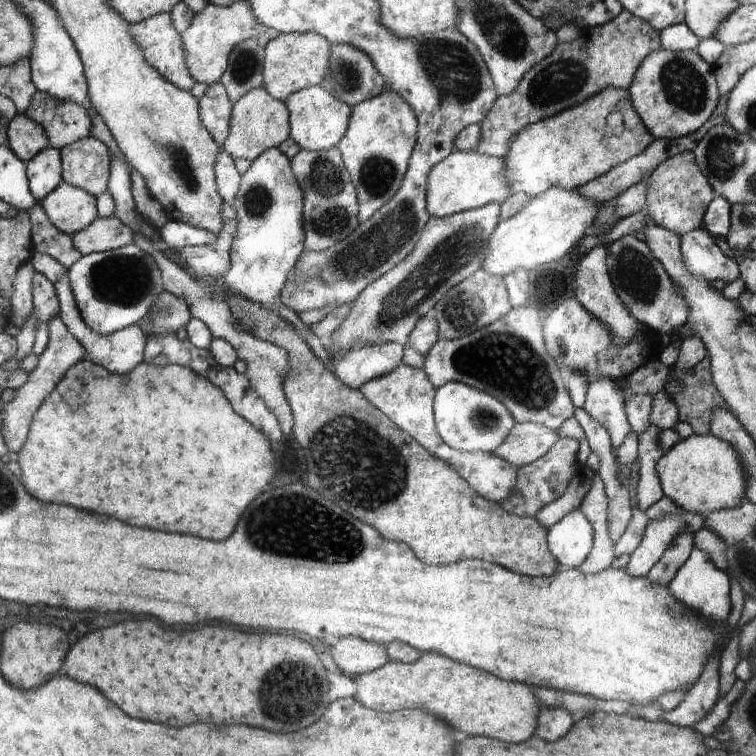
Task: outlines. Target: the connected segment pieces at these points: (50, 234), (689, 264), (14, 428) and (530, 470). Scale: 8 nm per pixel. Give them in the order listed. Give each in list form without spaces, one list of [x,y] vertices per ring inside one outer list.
[[[39,201],[38,206],[34,206],[28,212],[33,222],[36,251],[53,256],[66,268],[72,268],[76,262],[82,260],[82,250],[76,248],[74,235],[62,232],[52,222],[42,201]]]
[[[704,227],[681,236],[684,266],[696,278],[731,284],[740,279],[738,262],[722,253],[714,239]]]
[[[61,317],[50,321],[50,334],[52,338],[50,348],[44,354],[41,354],[39,365],[30,374],[30,382],[24,388],[18,389],[16,400],[10,402],[2,412],[2,418],[4,418],[4,438],[11,452],[16,452],[17,454],[24,450],[24,446],[30,440],[30,430],[32,430],[32,424],[34,424],[38,410],[52,396],[56,386],[66,378],[68,370],[84,358],[87,358],[86,348],[72,334],[72,330],[68,328],[68,324]]]
[[[559,438],[542,458],[536,462],[518,467],[518,482],[514,486],[514,494],[506,502],[501,502],[504,510],[518,516],[535,516],[536,512],[549,502],[564,496],[564,490],[570,485],[570,480],[577,473],[593,473],[585,464],[580,464],[576,458],[579,440],[573,438]]]

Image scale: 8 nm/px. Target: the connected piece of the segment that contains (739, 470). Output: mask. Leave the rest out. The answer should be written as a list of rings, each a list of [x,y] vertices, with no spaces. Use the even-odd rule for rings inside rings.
[[[693,432],[687,440],[677,442],[657,460],[656,474],[665,496],[683,511],[690,512],[692,518],[737,508],[746,499],[749,486],[741,455],[732,444],[712,433],[696,436]]]

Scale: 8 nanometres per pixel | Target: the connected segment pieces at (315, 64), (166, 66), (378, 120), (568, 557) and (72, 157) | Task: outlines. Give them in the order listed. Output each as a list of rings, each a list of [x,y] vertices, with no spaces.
[[[279,33],[265,48],[264,88],[274,100],[284,101],[290,94],[320,85],[329,70],[329,39],[316,33]]]
[[[160,13],[147,20],[142,20],[142,22],[131,24],[130,34],[132,34],[134,42],[138,44],[138,48],[142,50],[142,56],[146,62],[149,62],[150,66],[158,71],[158,74],[162,74],[168,82],[174,83],[174,86],[180,90],[188,92],[194,86],[193,75],[190,74],[189,66],[186,66],[181,33],[176,31],[170,13]]]
[[[395,90],[381,92],[377,97],[362,101],[351,110],[354,110],[354,118],[350,118],[349,128],[336,148],[341,150],[346,170],[356,189],[358,220],[361,225],[368,218],[372,218],[377,209],[381,209],[401,188],[401,182],[408,172],[409,161],[412,160],[413,150],[417,146],[418,123],[417,114],[410,108],[410,103]]]
[[[582,510],[568,512],[560,522],[548,529],[549,550],[557,562],[571,569],[582,566],[596,540],[593,524]]]
[[[91,134],[61,151],[66,182],[89,191],[95,197],[109,190],[110,154],[101,139]]]

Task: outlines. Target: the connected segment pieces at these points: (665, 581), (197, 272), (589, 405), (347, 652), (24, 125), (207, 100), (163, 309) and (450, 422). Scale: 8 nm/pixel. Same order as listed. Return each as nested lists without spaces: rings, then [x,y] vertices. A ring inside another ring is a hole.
[[[688,528],[684,534],[680,534],[662,555],[662,558],[652,566],[652,570],[648,572],[650,582],[656,582],[660,586],[668,586],[676,572],[684,566],[684,563],[690,558],[690,553],[694,550],[694,533],[688,532]]]
[[[226,201],[222,204],[222,224],[222,232],[214,244],[172,247],[187,273],[198,281],[200,278],[219,278],[230,270],[230,249],[238,232],[238,222],[234,208]]]
[[[598,378],[589,382],[583,409],[608,432],[612,446],[616,449],[632,433],[624,394],[612,378]]]
[[[342,636],[334,646],[332,646],[332,658],[336,666],[344,672],[352,674],[366,674],[373,670],[378,670],[389,660],[388,650],[376,642],[366,642],[362,638],[352,638],[352,636]]]
[[[20,113],[9,129],[9,145],[24,162],[33,161],[51,146],[46,128],[26,113]]]
[[[221,82],[207,86],[204,96],[198,99],[200,103],[201,121],[206,130],[222,149],[222,144],[230,132],[230,118],[232,118],[233,102],[228,98],[226,89]]]
[[[164,290],[156,296],[145,318],[153,334],[164,336],[164,334],[177,333],[180,328],[185,328],[193,316],[184,298]]]
[[[449,382],[436,388],[433,400],[434,425],[442,441],[464,452],[493,453],[517,424],[509,408],[486,391],[461,382]]]

